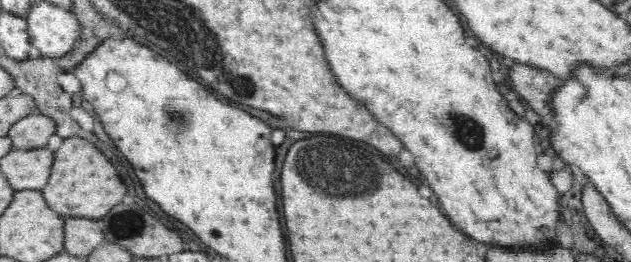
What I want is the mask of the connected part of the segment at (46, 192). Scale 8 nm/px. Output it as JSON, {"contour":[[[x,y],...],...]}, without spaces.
{"contour":[[[80,137],[64,138],[63,145],[55,149],[49,179],[41,189],[41,195],[52,211],[66,218],[86,217],[97,221],[119,205],[125,193],[127,187],[113,163],[93,143]]]}

